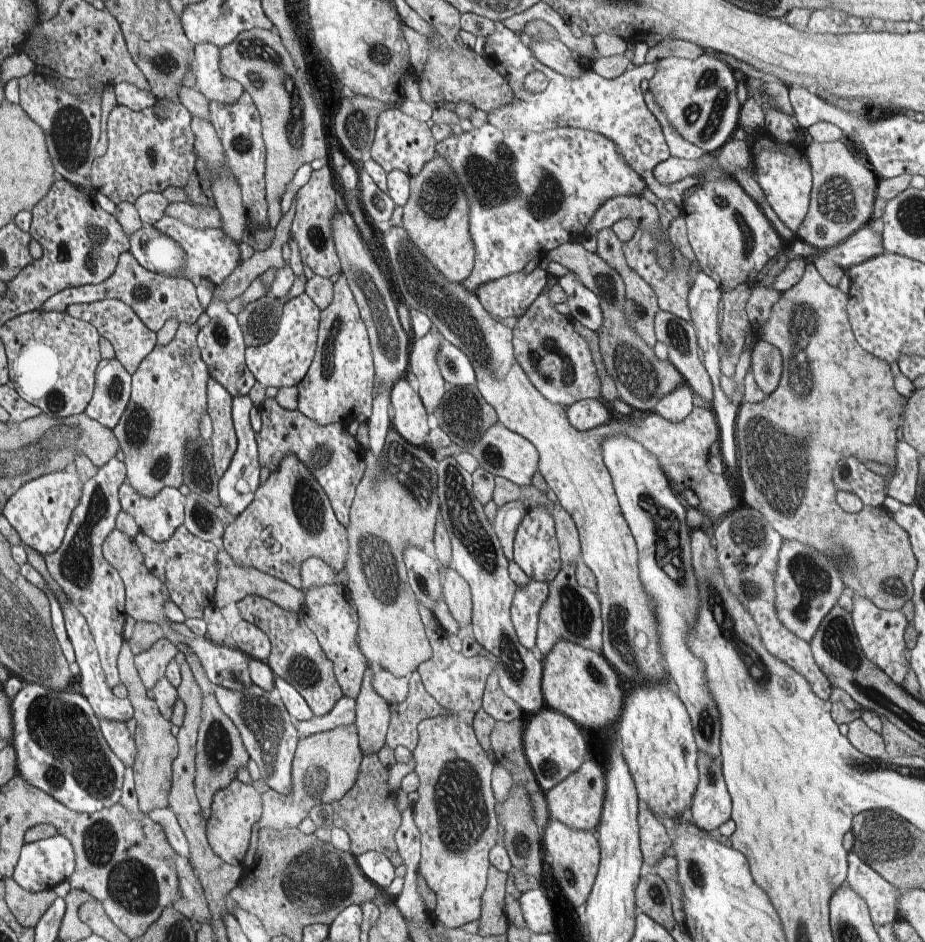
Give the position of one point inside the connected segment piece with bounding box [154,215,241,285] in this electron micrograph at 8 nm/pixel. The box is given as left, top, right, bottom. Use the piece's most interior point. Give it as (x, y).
(210, 252)

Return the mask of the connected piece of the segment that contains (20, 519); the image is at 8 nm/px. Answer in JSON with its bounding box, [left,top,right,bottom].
[3,470,84,555]

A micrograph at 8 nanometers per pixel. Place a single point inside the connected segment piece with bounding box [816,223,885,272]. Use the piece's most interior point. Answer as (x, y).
(865, 243)

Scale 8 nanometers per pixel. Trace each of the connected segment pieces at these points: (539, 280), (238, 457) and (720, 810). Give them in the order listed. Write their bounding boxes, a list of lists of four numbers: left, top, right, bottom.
[[475,267,550,317],[218,395,260,517],[689,756,732,833]]

